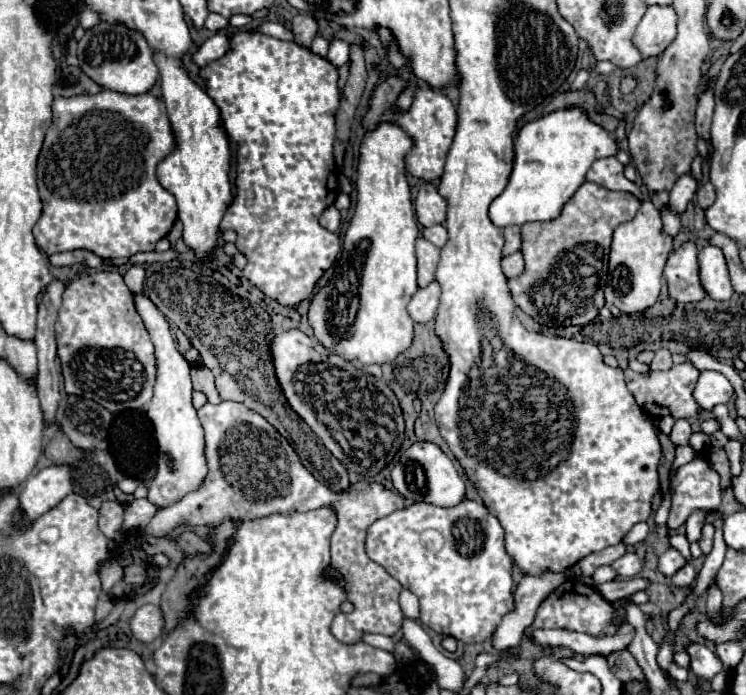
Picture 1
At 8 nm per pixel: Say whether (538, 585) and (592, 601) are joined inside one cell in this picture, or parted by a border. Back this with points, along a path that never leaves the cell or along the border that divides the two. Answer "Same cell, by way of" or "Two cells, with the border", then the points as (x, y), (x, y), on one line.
Two cells, with the border (535, 613), (544, 597), (547, 597), (548, 593), (552, 592), (552, 589), (561, 585), (570, 577), (577, 577), (585, 584), (594, 585)

